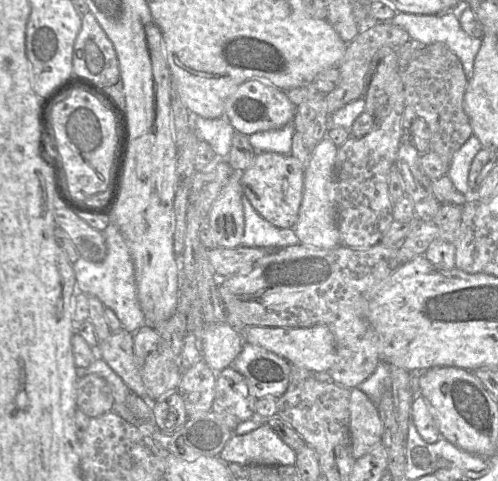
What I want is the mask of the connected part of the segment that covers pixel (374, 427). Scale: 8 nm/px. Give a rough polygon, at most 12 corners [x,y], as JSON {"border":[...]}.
{"border":[[358,387],[350,390],[354,460],[381,442],[376,404]]}

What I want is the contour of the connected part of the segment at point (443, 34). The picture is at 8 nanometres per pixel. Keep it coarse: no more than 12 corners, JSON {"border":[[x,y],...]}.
{"border":[[397,12],[379,22],[401,26],[417,45],[445,44],[472,77],[481,38],[458,12]]}

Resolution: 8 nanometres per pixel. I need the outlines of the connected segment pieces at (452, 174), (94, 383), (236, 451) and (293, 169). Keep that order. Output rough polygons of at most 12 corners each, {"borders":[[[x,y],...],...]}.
{"borders":[[[472,134],[453,155],[447,175],[470,196],[471,163],[482,145]],[[89,374],[76,382],[76,407],[90,418],[112,410],[107,381]],[[268,425],[232,434],[221,461],[295,465],[296,452]],[[257,152],[239,173],[266,221],[294,228],[304,168],[291,154]]]}

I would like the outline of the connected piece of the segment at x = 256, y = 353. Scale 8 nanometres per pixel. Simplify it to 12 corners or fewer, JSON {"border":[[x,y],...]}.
{"border":[[243,340],[230,364],[253,395],[281,397],[291,364]]}

